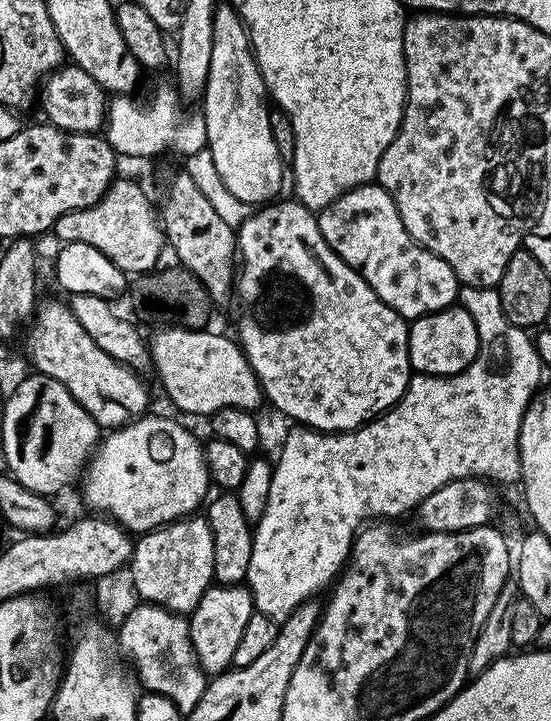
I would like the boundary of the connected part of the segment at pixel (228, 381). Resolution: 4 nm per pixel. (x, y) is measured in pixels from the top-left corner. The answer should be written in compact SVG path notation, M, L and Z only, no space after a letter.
M161 327L150 336L151 367L160 375L160 384L172 404L180 412L200 414L211 417L212 413L221 408L247 408L256 410L262 404L260 383L244 357L244 350L231 335L219 336L213 330L195 332L189 328Z

